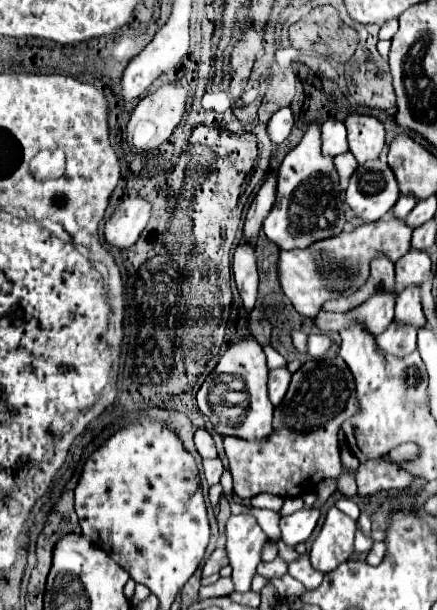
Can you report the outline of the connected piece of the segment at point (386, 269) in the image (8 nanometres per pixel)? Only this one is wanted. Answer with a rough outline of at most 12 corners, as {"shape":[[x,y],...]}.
{"shape":[[387,257],[371,263],[371,277],[359,293],[341,303],[339,311],[349,311],[375,291],[395,293],[393,263]]}

